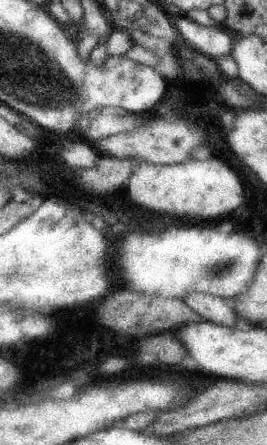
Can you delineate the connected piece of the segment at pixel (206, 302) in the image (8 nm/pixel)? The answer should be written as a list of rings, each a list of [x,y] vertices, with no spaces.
[[[193,291],[184,295],[183,301],[200,319],[226,327],[235,327],[238,317],[227,299]]]

